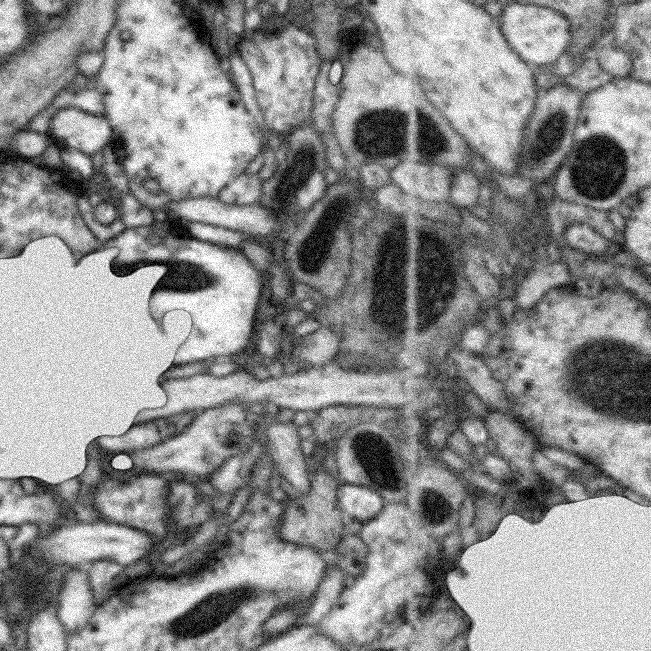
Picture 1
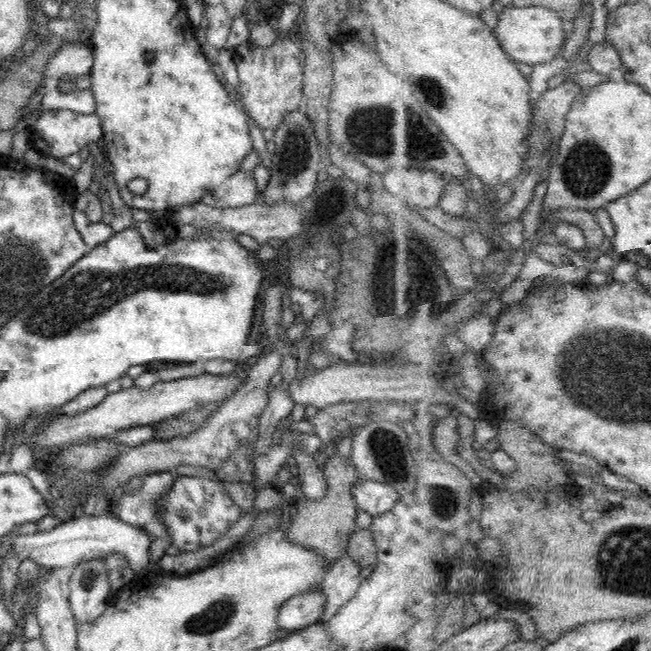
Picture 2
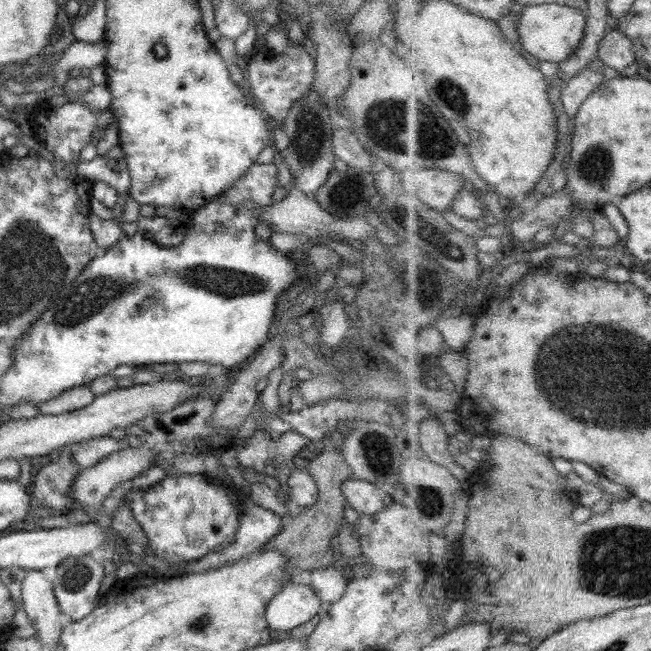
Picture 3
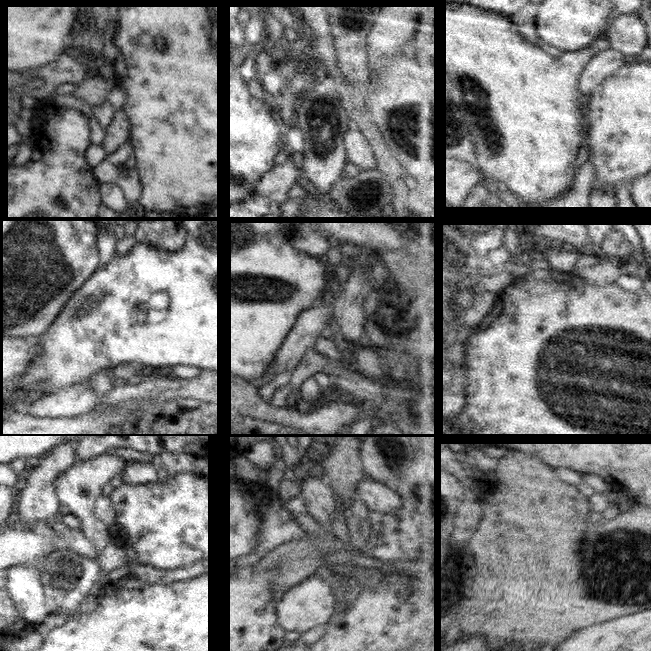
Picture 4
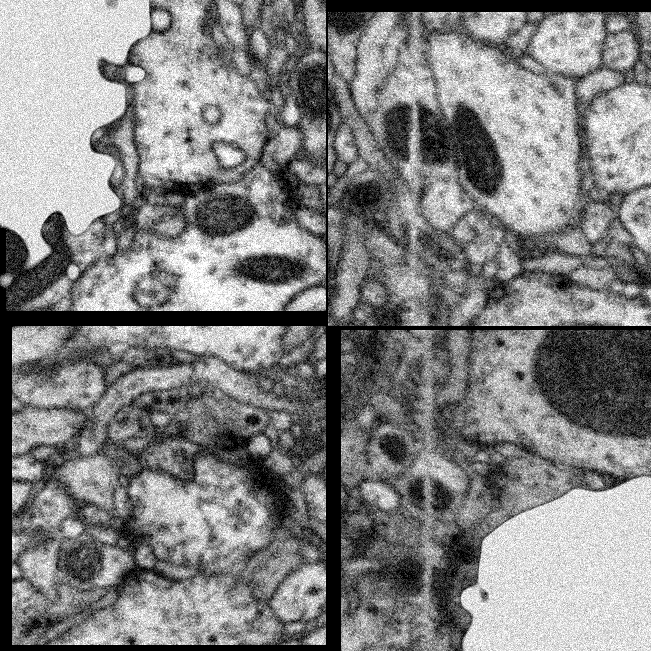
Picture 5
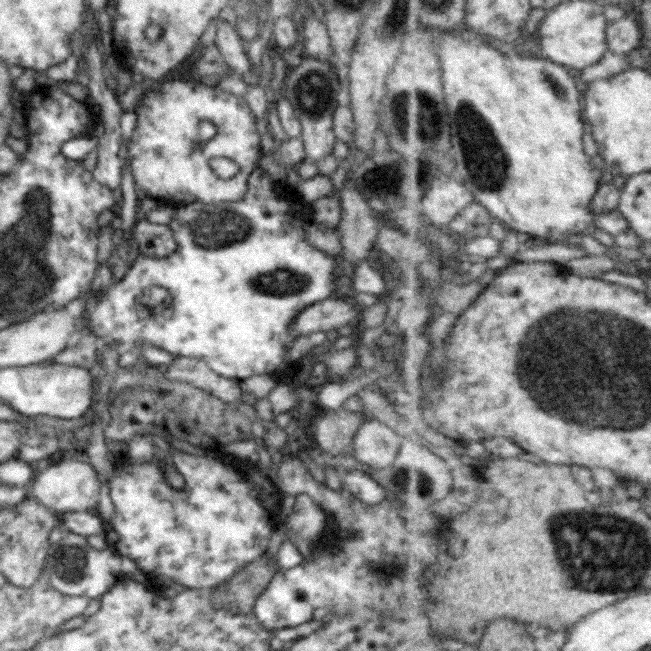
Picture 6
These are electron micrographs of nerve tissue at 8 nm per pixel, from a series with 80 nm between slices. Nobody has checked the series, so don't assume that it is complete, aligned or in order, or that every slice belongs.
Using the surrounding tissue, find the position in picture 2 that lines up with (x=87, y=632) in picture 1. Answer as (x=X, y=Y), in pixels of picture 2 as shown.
(x=99, y=630)

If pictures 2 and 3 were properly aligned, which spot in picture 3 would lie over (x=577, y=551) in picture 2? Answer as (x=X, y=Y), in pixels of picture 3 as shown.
(x=565, y=553)

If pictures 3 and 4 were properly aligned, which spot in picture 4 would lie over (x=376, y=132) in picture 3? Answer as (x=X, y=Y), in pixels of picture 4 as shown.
(x=389, y=139)

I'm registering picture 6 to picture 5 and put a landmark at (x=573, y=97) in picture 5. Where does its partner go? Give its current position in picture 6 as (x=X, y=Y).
(x=571, y=86)

